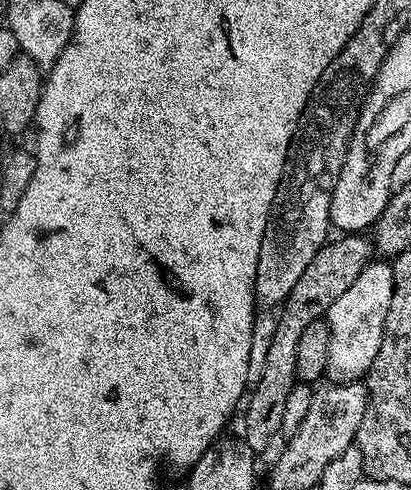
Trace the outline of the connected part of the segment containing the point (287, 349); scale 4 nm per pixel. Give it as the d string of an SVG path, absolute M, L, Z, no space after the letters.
M343 233L338 237L340 239L332 238L324 243L317 257L309 261L305 273L301 273L297 285L293 285L289 297L281 305L277 315L277 329L273 333L273 341L269 344L269 354L265 360L265 373L254 380L246 396L247 412L243 415L241 439L256 453L262 453L274 441L275 435L278 436L281 432L285 400L297 382L297 349L301 345L301 333L309 329L312 321L324 318L333 301L337 301L337 297L341 297L341 293L345 293L345 289L349 289L349 285L353 285L353 281L361 277L361 269L372 262L373 243L366 234Z

